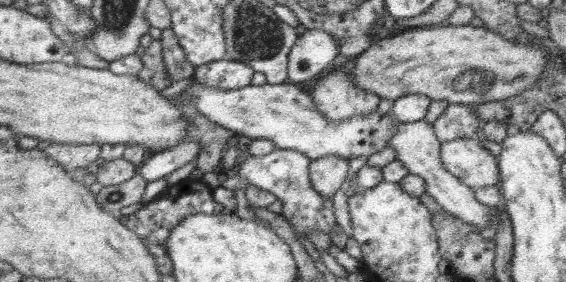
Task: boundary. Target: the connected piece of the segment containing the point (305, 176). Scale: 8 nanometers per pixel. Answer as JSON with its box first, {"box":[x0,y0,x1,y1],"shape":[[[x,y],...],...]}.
{"box":[237,149,336,236],"shape":[[[277,149],[266,156],[249,156],[238,166],[237,175],[245,178],[249,185],[275,194],[283,205],[281,215],[294,226],[298,234],[305,236],[309,230],[321,230],[329,234],[336,225],[332,200],[319,196],[313,190],[310,179],[311,165],[312,159],[300,151]]]}

